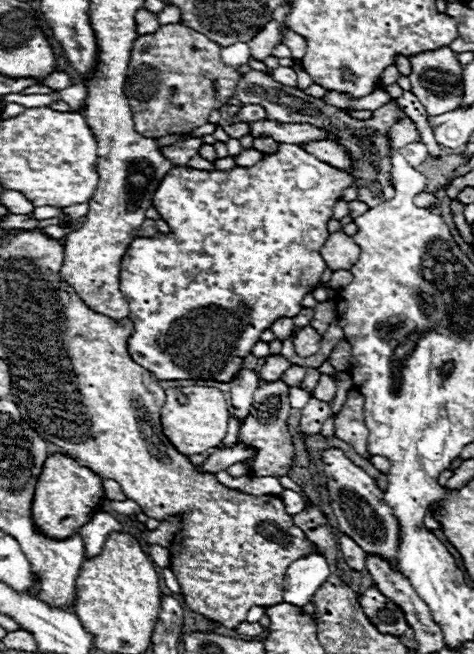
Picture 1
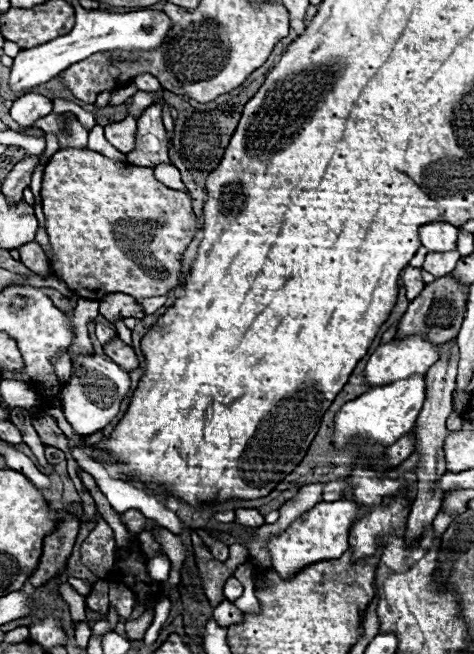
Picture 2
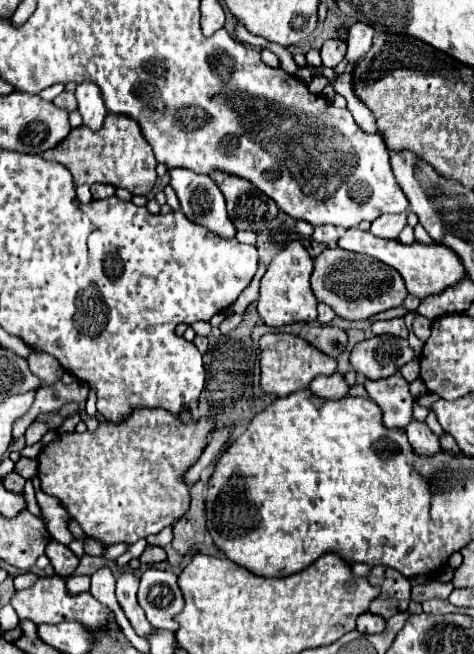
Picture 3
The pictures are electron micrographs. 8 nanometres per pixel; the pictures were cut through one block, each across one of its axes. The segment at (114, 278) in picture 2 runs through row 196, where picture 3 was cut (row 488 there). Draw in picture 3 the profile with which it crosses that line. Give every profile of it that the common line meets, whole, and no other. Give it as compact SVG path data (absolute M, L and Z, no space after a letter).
M140 408L140 412L132 412L124 424L100 420L96 432L60 434L38 454L38 478L42 480L42 490L60 500L88 538L102 542L104 548L118 542L134 544L140 538L158 534L166 526L174 526L176 520L186 514L190 508L190 488L184 482L184 474L204 452L212 430L214 420L210 416L182 420L160 408Z

